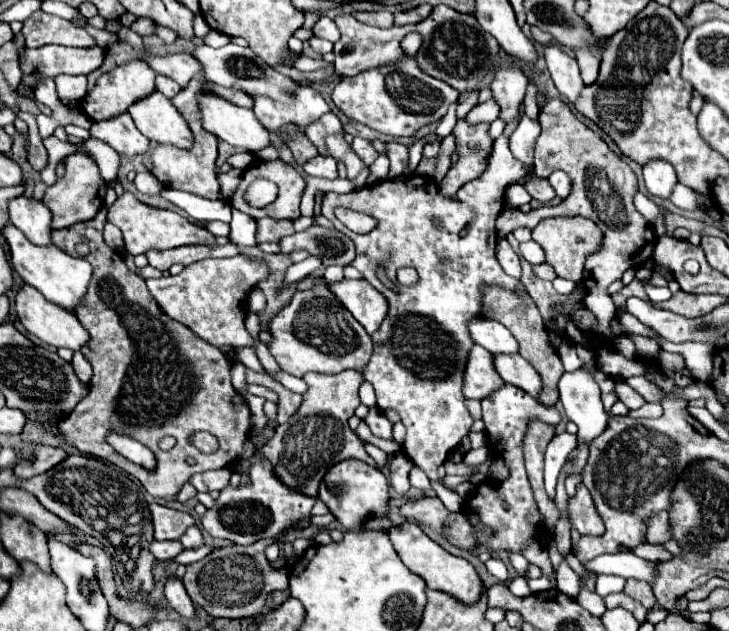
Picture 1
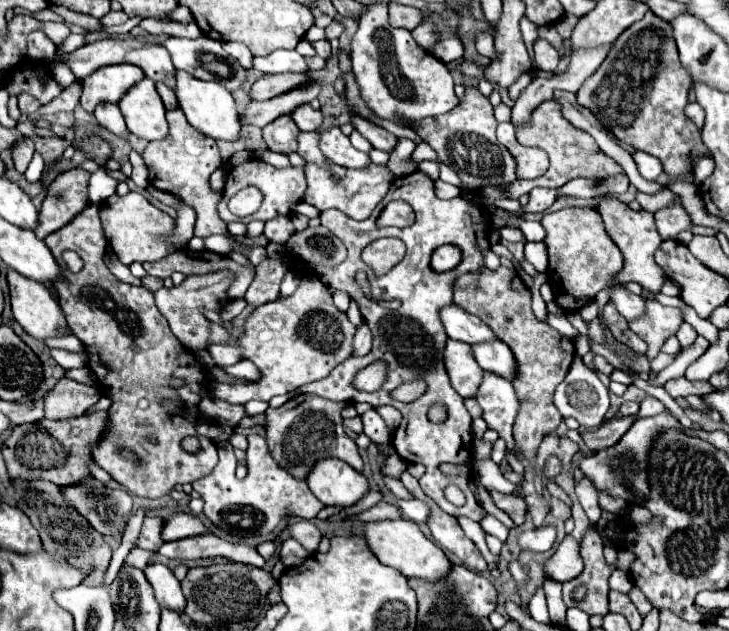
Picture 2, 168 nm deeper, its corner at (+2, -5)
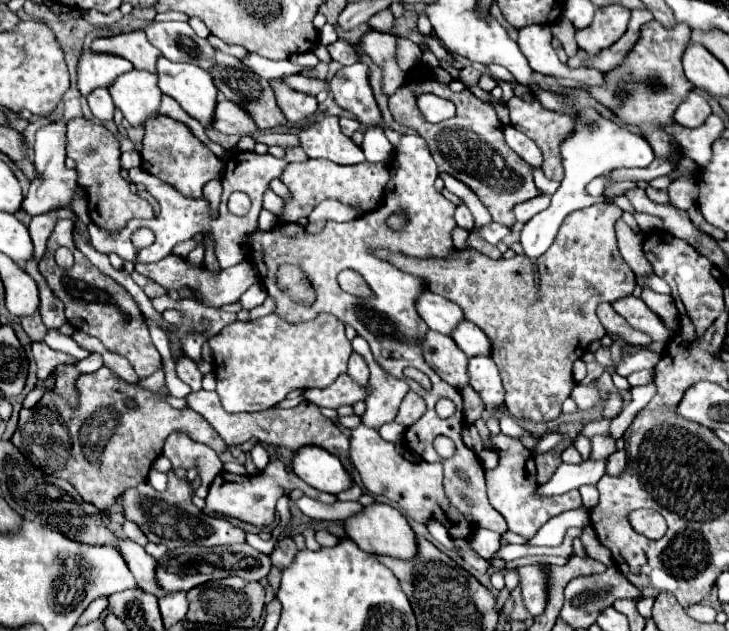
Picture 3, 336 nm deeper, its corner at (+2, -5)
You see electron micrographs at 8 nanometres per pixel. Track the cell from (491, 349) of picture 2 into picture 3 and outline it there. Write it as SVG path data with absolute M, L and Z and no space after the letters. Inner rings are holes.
M462 320L450 334L450 338L456 342L456 346L466 354L466 356L490 356L490 340L488 336L484 336L484 332L468 322L468 320Z

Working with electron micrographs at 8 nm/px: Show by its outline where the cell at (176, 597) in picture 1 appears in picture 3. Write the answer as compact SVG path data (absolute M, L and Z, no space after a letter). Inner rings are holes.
M120 538L114 548L124 556L126 566L130 568L134 580L138 582L138 586L144 592L150 592L150 594L154 594L158 598L164 596L164 592L160 592L156 588L156 582L152 580L152 572L156 572L156 560L150 554L146 554L146 550L140 544L136 544L136 542L128 540L128 538Z

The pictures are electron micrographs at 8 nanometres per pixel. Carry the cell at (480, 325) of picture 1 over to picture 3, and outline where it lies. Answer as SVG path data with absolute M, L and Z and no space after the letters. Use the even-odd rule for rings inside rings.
M424 290L422 296L416 300L416 312L428 324L430 330L436 330L442 334L450 334L452 328L456 328L456 324L464 318L464 314L456 304L428 290Z

